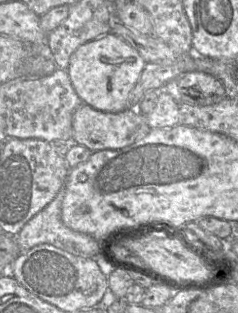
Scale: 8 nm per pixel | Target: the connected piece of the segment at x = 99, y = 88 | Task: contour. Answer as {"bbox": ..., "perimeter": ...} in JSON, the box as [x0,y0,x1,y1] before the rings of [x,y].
{"bbox":[67,32,147,113],"perimeter":[[[109,32],[79,46],[70,56],[67,72],[83,101],[96,110],[118,113],[129,108],[129,95],[147,62],[125,40]]]}

